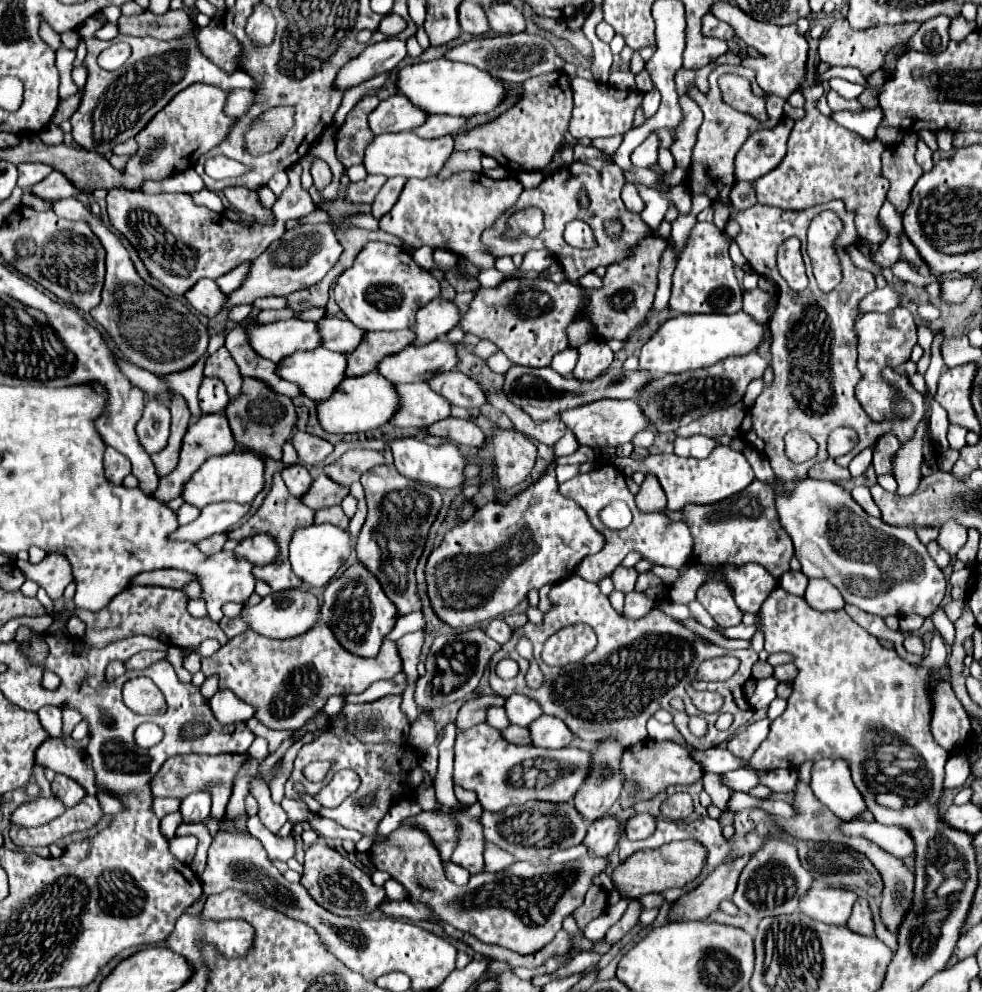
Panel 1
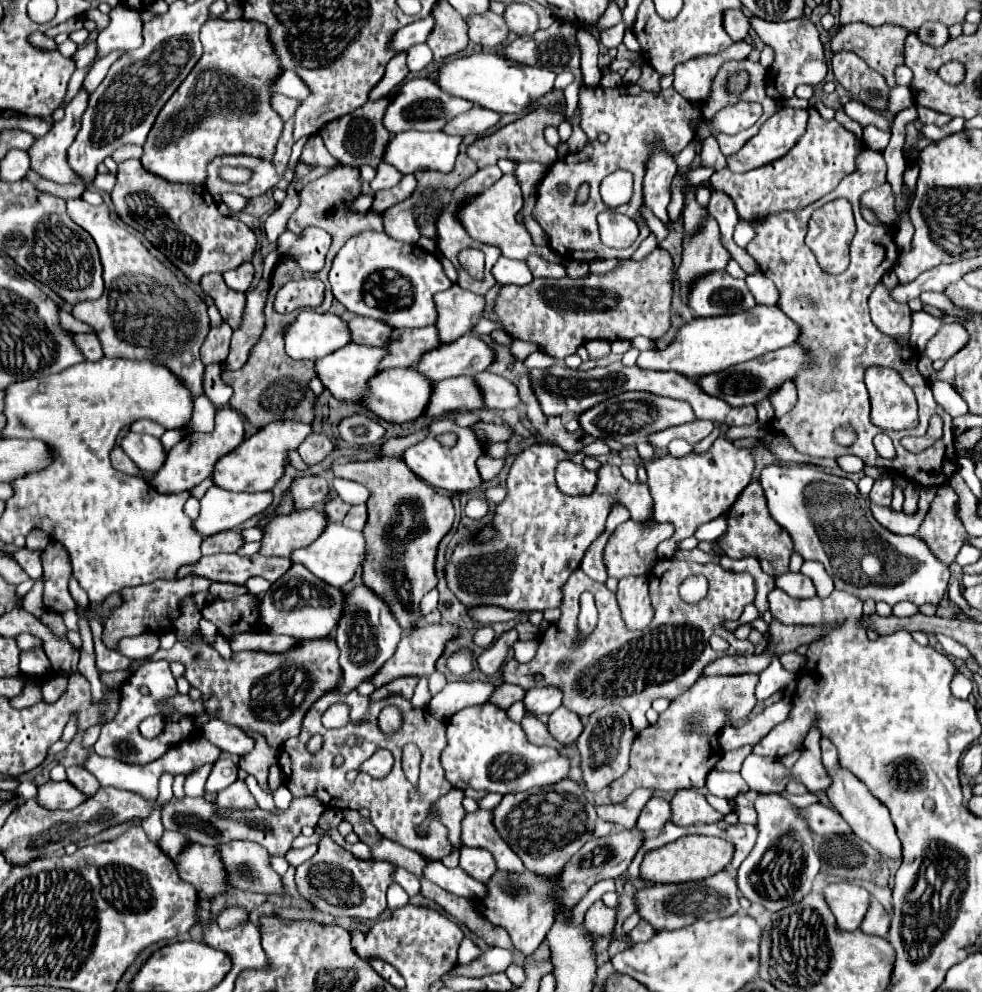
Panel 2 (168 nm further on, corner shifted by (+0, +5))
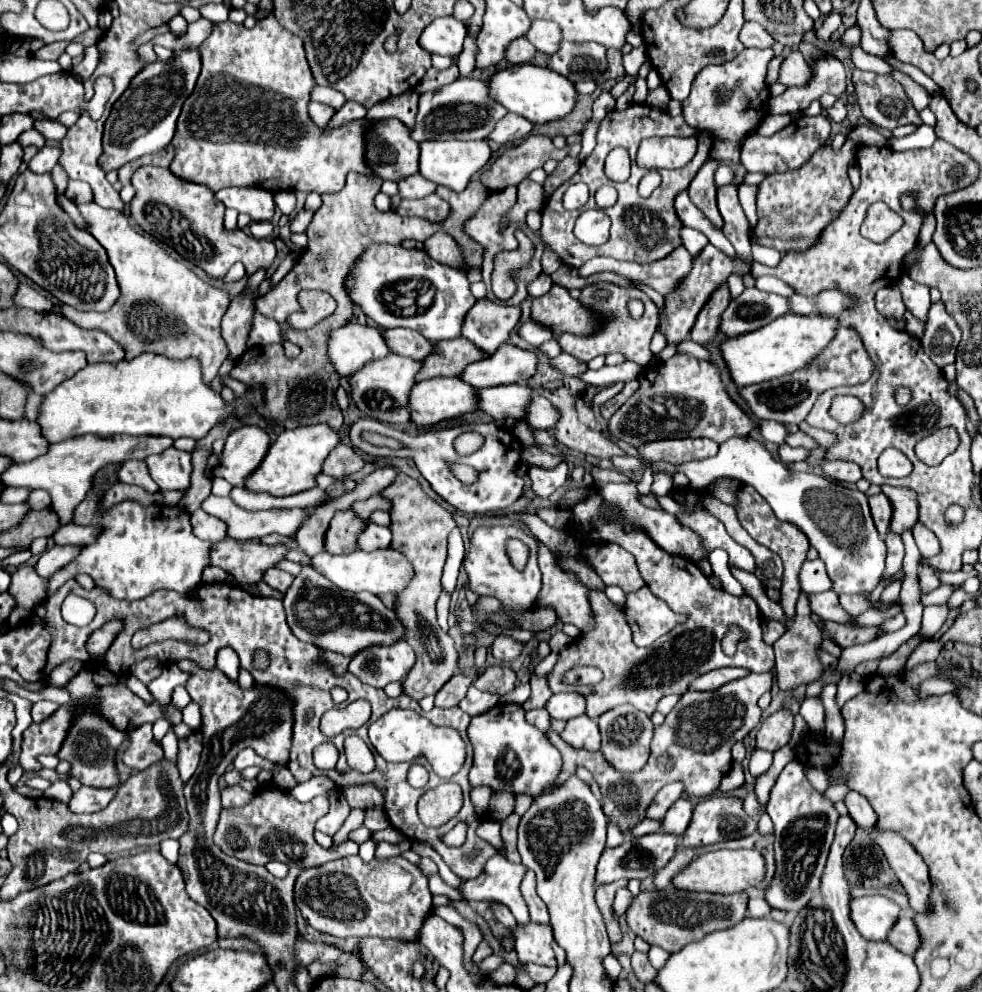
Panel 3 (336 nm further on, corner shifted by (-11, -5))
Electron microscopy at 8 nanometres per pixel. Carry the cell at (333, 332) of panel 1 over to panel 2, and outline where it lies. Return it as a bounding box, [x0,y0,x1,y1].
[350,316,394,346]

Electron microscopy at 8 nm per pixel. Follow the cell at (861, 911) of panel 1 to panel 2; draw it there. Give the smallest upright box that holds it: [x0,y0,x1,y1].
[860,900,892,936]

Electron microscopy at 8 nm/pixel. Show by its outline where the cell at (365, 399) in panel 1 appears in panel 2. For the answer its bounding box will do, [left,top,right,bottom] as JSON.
[362,368,432,424]

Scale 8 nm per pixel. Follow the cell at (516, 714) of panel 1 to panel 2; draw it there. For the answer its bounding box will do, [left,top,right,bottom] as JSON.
[524,686,562,716]

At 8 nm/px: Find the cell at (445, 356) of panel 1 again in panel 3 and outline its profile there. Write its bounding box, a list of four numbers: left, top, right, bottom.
[457,344,537,388]

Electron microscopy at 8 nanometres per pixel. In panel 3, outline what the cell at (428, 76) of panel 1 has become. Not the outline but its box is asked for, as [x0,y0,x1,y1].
[489,62,577,124]

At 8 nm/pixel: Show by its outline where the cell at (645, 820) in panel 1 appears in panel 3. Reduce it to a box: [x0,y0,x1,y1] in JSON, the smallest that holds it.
[661,798,693,834]

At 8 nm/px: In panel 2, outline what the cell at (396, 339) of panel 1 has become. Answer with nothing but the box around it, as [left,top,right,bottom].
[380,326,442,370]

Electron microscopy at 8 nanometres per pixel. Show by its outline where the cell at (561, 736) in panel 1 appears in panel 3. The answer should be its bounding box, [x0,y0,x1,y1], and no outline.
[561,714,601,750]

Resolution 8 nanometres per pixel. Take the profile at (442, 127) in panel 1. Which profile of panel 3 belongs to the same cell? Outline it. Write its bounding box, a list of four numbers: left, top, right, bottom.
[487,112,533,144]

